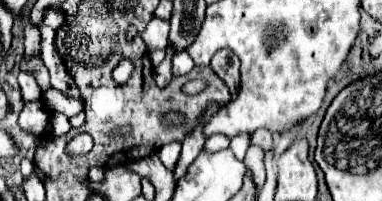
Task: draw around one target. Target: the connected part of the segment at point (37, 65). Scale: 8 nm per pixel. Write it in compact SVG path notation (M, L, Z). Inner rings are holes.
M34 55L34 57L22 57L20 61L20 71L26 71L26 73L32 73L36 77L36 83L40 85L42 91L48 91L50 89L50 77L48 77L48 69L44 65L44 61Z

